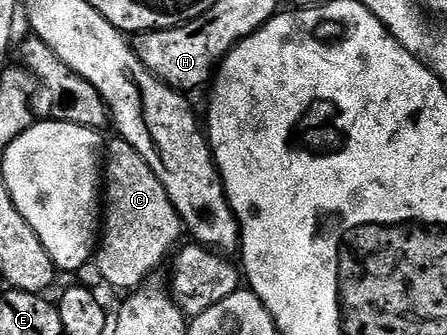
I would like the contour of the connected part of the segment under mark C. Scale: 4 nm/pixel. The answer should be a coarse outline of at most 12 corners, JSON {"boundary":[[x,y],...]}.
{"boundary":[[127,140],[103,151],[98,273],[140,288],[181,219]]}

